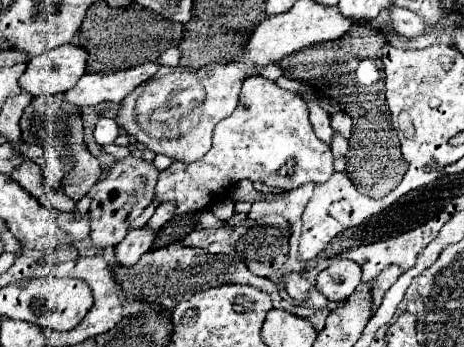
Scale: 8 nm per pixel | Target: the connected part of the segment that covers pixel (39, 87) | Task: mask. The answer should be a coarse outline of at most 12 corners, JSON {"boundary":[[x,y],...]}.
{"boundary":[[49,49],[27,63],[19,87],[65,93],[83,77],[85,49]]}

